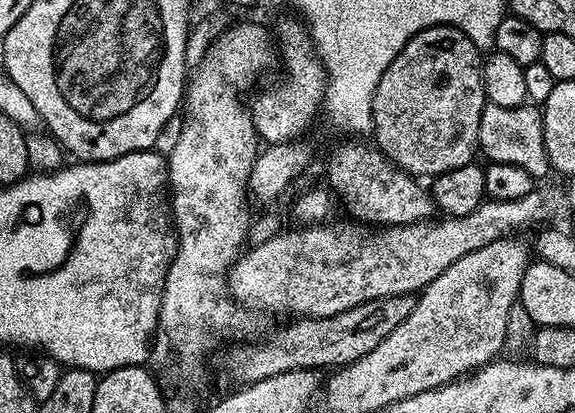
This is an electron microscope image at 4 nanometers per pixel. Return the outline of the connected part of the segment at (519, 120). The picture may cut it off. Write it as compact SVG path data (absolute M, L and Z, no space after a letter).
M485 102L482 121L478 125L478 141L479 150L485 155L485 160L526 169L526 173L530 173L536 181L540 181L544 174L549 174L544 117L539 106L525 105L514 109L502 109L502 105Z

